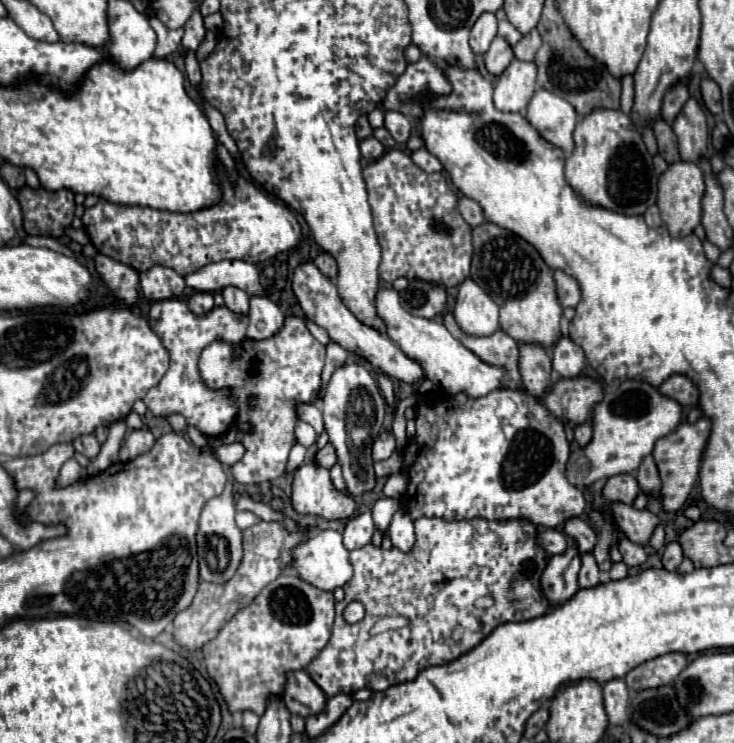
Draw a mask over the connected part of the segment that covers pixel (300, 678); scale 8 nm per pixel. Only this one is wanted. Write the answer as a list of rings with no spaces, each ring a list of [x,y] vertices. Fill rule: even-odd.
[[[304,670],[286,674],[282,700],[292,714],[298,714],[302,718],[310,714],[318,714],[326,704],[324,692],[312,682],[312,678]]]

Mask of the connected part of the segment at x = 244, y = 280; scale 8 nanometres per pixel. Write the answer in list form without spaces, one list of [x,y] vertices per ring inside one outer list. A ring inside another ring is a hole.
[[[222,260],[204,266],[194,274],[188,274],[186,284],[200,292],[218,292],[232,284],[240,290],[246,290],[248,294],[270,294],[270,290],[260,286],[258,278],[260,278],[258,266],[242,260]]]

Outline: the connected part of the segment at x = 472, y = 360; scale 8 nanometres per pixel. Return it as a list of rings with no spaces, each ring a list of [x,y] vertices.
[[[382,288],[378,290],[378,298],[376,298],[376,310],[378,316],[386,322],[386,334],[390,340],[394,340],[404,354],[408,354],[410,358],[418,360],[422,364],[422,368],[426,370],[426,376],[436,382],[442,390],[446,390],[446,394],[468,394],[472,398],[480,398],[486,396],[488,392],[500,388],[500,378],[502,378],[502,370],[488,366],[484,362],[480,362],[470,350],[466,350],[438,320],[428,320],[428,318],[420,318],[420,316],[412,316],[408,314],[398,300],[398,292],[394,288]]]

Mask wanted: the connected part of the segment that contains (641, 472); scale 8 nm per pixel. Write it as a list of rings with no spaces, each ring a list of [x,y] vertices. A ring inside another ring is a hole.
[[[648,454],[642,460],[636,478],[638,478],[638,484],[640,484],[640,488],[644,492],[648,492],[652,496],[658,496],[658,492],[660,492],[660,478],[658,478],[658,470],[656,470],[656,462],[654,462],[652,454]]]

